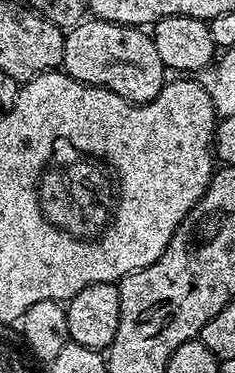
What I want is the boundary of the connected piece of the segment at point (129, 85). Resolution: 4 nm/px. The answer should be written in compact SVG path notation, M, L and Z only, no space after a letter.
M84 18L65 33L61 71L85 84L112 90L112 94L120 94L133 104L146 104L156 98L168 80L168 70L160 62L149 31L97 18Z

